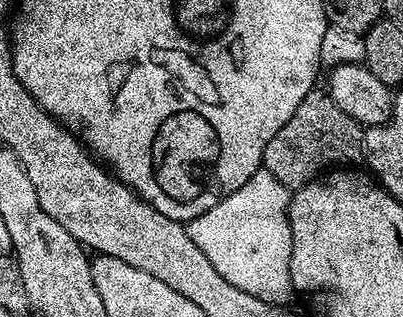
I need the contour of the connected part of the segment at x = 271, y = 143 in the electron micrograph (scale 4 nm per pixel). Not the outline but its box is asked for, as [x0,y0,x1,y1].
[262,87,363,191]

